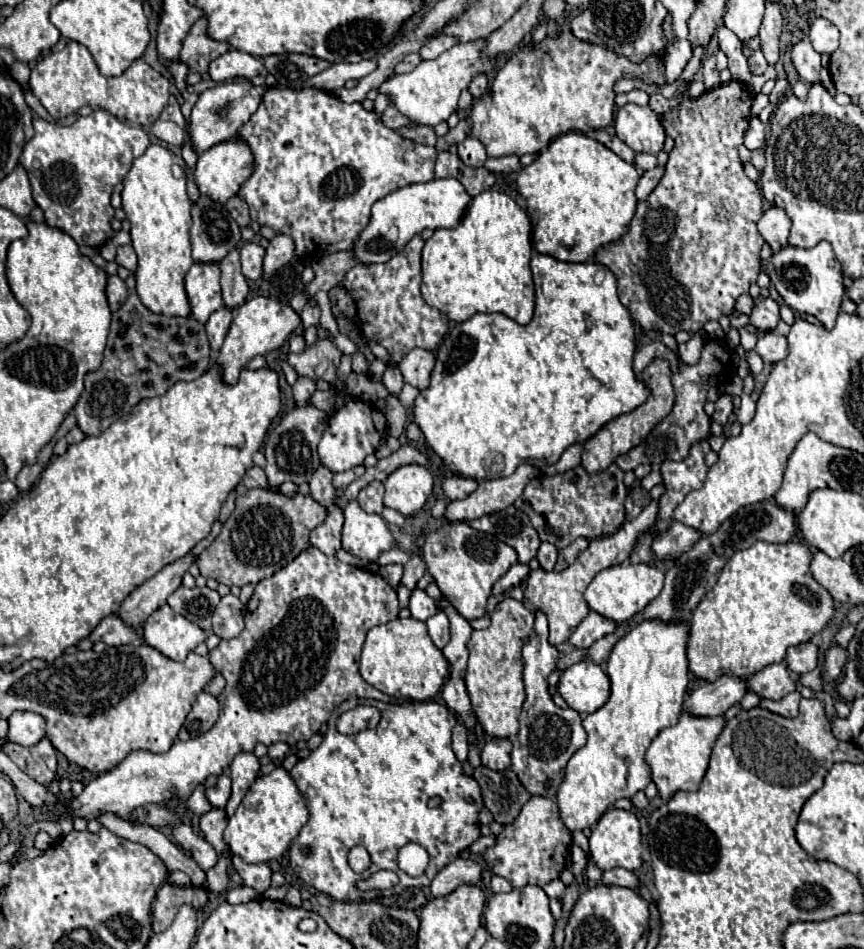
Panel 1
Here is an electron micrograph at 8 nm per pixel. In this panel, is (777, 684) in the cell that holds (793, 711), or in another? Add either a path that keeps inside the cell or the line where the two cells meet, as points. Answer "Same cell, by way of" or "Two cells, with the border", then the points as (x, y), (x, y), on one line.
Two cells, with the border (762, 700), (772, 699), (773, 701), (780, 701), (781, 699), (783, 699), (783, 697), (785, 697), (785, 695), (788, 695), (789, 693), (796, 690)

